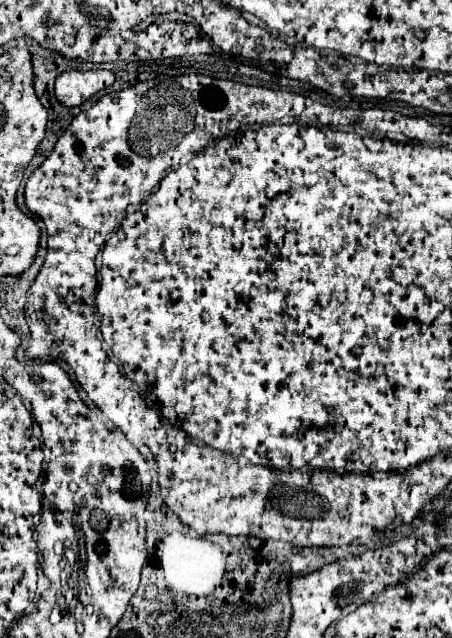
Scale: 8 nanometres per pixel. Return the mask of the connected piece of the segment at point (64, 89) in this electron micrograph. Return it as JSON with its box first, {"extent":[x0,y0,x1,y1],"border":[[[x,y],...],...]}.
{"extent":[56,71,116,107],"border":[[[64,71],[56,77],[56,97],[66,107],[78,107],[94,93],[110,87],[116,79],[114,71]]]}

